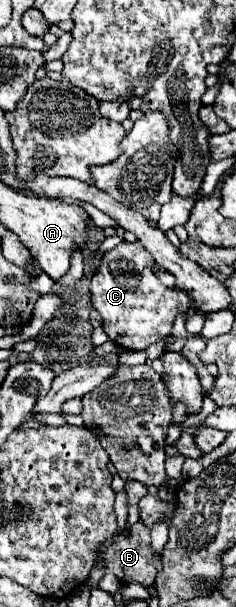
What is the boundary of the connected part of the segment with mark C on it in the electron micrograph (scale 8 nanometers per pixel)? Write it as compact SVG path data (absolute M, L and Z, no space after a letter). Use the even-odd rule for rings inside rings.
M122 241L102 257L98 271L90 281L92 307L102 315L104 331L108 337L124 349L148 349L150 343L166 337L176 315L188 309L188 295L184 291L162 285L152 271L152 263L154 257L150 257L140 241Z

